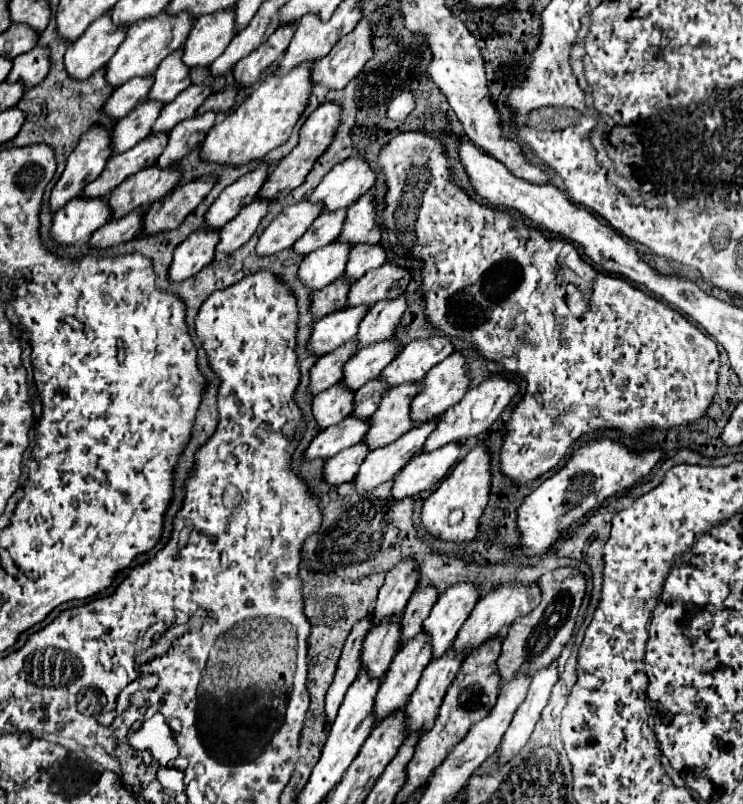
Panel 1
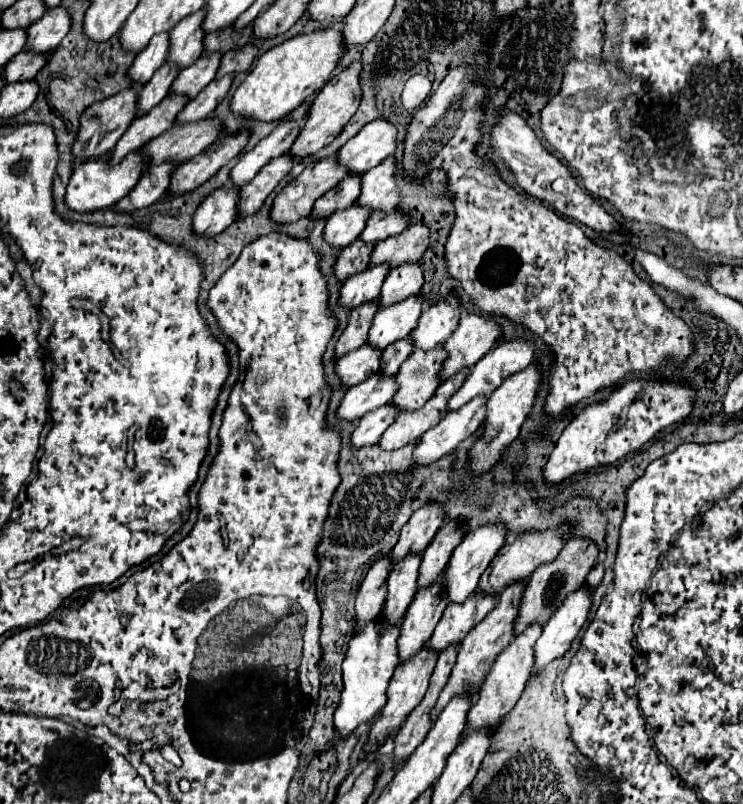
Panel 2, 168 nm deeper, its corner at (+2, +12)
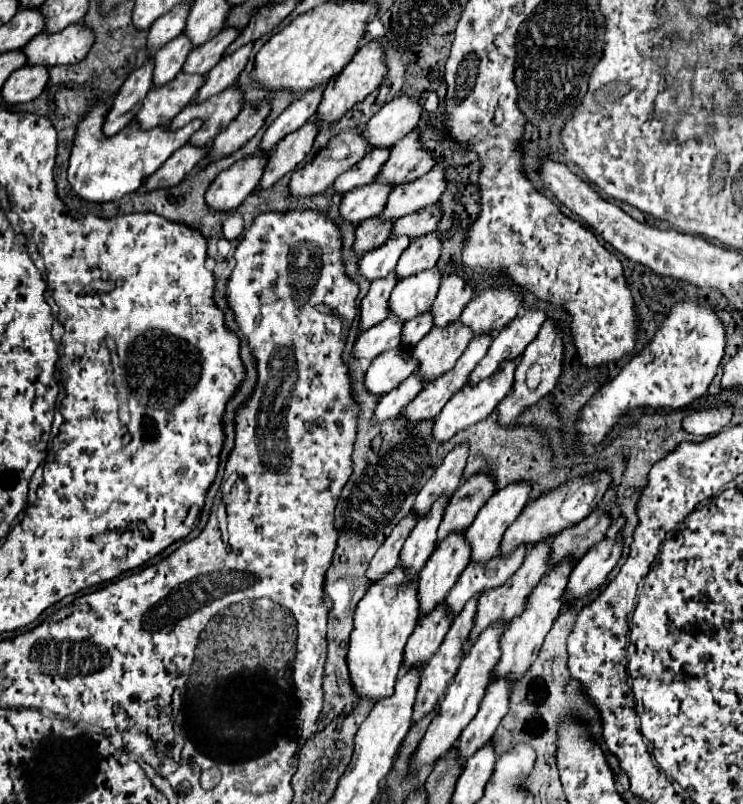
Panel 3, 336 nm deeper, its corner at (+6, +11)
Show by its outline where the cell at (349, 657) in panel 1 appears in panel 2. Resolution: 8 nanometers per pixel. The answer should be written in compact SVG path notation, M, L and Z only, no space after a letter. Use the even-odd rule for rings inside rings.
M388 558L378 560L366 574L366 578L358 590L358 596L356 596L354 632L358 632L358 628L362 628L362 624L370 624L372 620L378 618L378 614L382 610L382 602L386 598L386 576L388 574L390 574Z

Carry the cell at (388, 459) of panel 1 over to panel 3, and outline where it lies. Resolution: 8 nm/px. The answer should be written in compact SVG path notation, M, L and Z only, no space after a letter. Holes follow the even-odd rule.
M488 333L474 337L468 343L462 357L456 361L456 365L450 371L446 371L446 375L438 377L438 381L430 381L430 385L426 385L418 393L418 397L406 407L404 417L410 423L436 417L442 411L442 407L448 403L448 399L468 383L470 373L474 371L478 361L486 355L490 343L492 343L492 335Z

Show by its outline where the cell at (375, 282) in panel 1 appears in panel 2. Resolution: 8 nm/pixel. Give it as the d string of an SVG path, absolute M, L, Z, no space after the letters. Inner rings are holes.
M416 224L398 236L378 242L370 256L370 266L388 264L390 268L398 268L404 262L416 264L420 262L426 248L428 248L428 228L424 224Z

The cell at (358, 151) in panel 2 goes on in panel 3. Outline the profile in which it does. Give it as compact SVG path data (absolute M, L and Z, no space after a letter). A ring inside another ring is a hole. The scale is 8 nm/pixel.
M400 95L388 101L362 129L372 147L392 147L398 139L416 129L422 117L422 101L410 95Z

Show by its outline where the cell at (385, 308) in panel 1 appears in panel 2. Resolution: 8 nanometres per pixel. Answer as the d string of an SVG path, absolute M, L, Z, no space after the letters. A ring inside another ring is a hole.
M402 264L398 268L392 268L382 284L380 292L380 308L390 306L394 302L402 302L406 296L414 296L420 292L424 284L422 268L420 264Z

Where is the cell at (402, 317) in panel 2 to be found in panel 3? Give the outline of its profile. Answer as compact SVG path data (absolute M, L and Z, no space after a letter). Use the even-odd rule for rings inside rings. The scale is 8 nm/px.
M438 267L400 279L390 297L390 313L402 321L426 313L434 303L440 279L442 273L438 273Z

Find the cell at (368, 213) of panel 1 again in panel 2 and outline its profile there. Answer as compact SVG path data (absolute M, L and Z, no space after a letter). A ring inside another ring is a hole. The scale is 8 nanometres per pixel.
M386 158L382 164L362 174L362 192L356 202L362 208L392 214L398 206L398 186L394 182L394 158Z

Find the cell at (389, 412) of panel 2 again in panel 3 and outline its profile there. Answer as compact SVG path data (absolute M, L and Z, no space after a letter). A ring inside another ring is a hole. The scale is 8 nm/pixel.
M414 373L402 381L402 385L398 385L396 389L392 389L390 393L386 393L386 397L380 399L376 413L374 413L374 421L384 421L384 419L394 419L402 413L402 409L424 389L422 381L418 381L418 377L414 377Z

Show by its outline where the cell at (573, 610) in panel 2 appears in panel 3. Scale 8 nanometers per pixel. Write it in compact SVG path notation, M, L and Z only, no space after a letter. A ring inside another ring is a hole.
M618 533L614 537L604 537L600 543L590 547L590 551L578 559L570 573L570 585L566 591L566 603L576 597L584 597L590 591L598 589L606 583L606 575L614 569L622 555L622 541L618 541Z

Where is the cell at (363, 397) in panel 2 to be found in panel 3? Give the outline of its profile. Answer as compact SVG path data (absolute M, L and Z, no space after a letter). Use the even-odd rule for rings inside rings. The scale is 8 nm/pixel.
M390 349L374 357L372 365L366 371L364 387L372 395L386 395L408 375L412 375L414 369L418 369L418 365L414 365L414 357L410 357L408 349Z

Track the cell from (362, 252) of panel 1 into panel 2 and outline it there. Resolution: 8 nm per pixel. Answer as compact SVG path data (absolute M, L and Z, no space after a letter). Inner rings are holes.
M372 212L366 222L366 228L360 234L360 240L366 244L376 244L394 234L400 234L406 226L408 226L408 220L402 214Z

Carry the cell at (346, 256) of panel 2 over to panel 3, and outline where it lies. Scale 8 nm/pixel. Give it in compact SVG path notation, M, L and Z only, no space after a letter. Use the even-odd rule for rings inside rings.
M370 217L370 221L362 221L356 229L356 241L354 241L356 253L364 255L366 251L380 247L390 237L392 223L394 221L382 221L382 217Z

